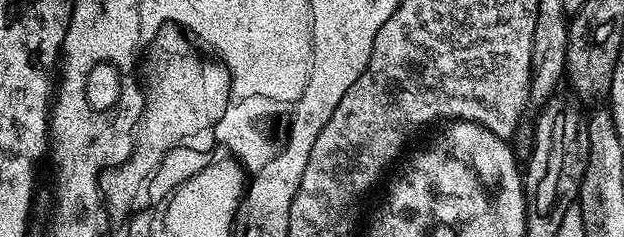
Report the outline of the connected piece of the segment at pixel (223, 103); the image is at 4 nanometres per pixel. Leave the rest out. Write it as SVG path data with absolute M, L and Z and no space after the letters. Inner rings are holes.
M169 23L156 33L154 42L148 49L145 61L148 64L141 72L143 89L143 116L134 129L134 138L138 141L131 163L119 171L110 172L103 179L107 199L117 217L133 210L132 192L147 192L147 176L163 148L167 148L167 140L179 140L179 121L184 121L183 132L187 132L187 120L191 124L216 124L225 114L227 103L233 98L231 78L226 68L218 59L210 60L202 56L194 48L192 37L179 26ZM167 60L167 72L161 64Z

